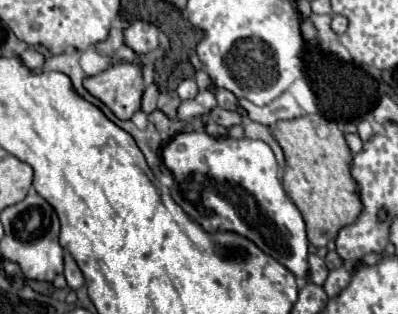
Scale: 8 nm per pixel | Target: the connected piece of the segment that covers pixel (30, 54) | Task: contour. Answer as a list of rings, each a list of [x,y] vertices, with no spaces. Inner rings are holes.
[[[34,49],[24,51],[24,53],[22,53],[22,61],[24,61],[24,65],[28,65],[28,67],[30,67],[30,69],[34,69],[34,71],[42,69],[42,67],[44,67],[44,63],[46,63],[44,55],[42,55],[42,53],[38,53],[38,51],[34,51]]]

